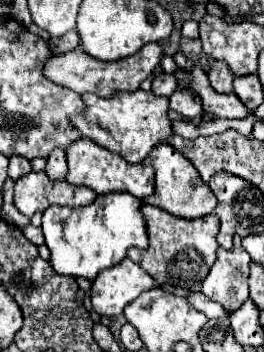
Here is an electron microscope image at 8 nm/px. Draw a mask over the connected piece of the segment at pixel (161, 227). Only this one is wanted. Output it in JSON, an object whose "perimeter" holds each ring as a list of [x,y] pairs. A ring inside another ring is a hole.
{"perimeter":[[[142,205],[140,211],[144,215],[146,233],[150,239],[150,247],[142,251],[142,269],[154,277],[156,285],[188,287],[198,291],[216,261],[216,251],[220,247],[216,241],[216,233],[220,229],[218,217],[210,213],[200,219],[180,219],[154,205]]]}

